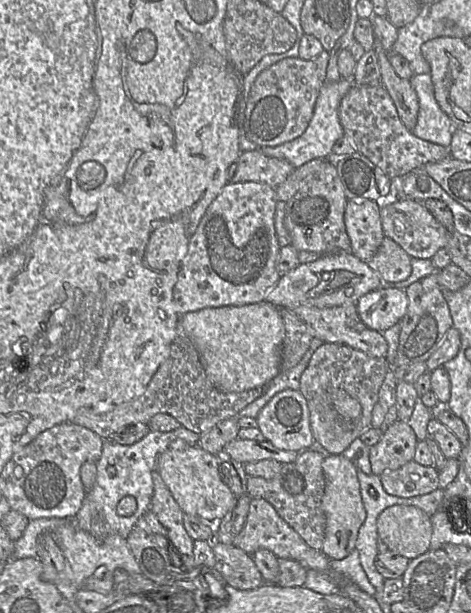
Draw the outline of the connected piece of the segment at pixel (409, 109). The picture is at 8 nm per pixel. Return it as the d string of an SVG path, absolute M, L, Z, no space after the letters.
M375 36L374 49L380 67L380 82L388 91L404 125L412 130L419 111L417 94L409 79L400 78L389 62L389 54L380 46Z

